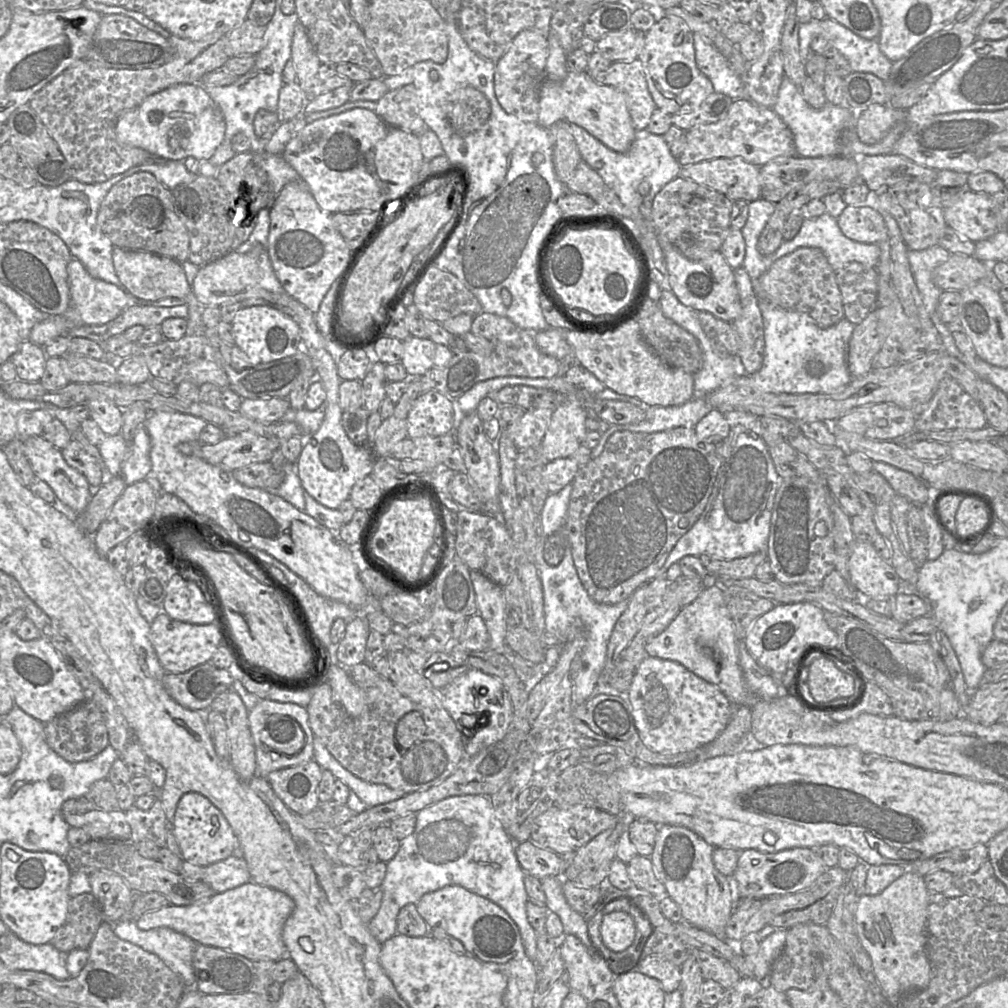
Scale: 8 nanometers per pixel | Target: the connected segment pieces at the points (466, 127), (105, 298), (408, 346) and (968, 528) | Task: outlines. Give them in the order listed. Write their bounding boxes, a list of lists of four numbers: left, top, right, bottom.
[[446,86,490,136],[29,258,131,347],[400,336,436,377],[956,498,987,537]]

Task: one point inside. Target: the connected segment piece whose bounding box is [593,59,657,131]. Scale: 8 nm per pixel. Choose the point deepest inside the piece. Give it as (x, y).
(628, 77)

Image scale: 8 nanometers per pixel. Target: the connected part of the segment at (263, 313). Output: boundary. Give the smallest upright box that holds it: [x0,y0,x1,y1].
[230,305,302,364]

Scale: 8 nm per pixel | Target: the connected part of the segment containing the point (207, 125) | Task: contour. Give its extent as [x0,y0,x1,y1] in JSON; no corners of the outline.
[115,84,225,161]

